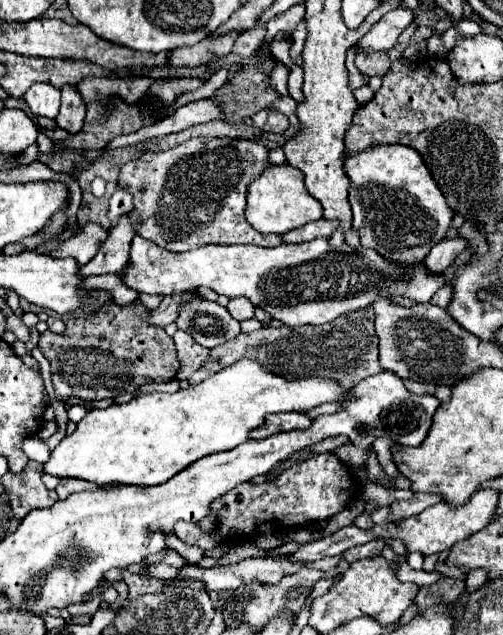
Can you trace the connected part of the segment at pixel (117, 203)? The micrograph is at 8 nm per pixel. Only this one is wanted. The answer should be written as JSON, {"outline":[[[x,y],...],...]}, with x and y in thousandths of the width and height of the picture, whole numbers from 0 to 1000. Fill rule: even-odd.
{"outline":[[[233,296],[229,306],[221,309],[221,321],[217,321],[217,353],[221,353],[221,359],[237,350],[233,343],[241,343],[260,328],[264,328],[260,306],[252,299],[245,299],[245,296]]]}

